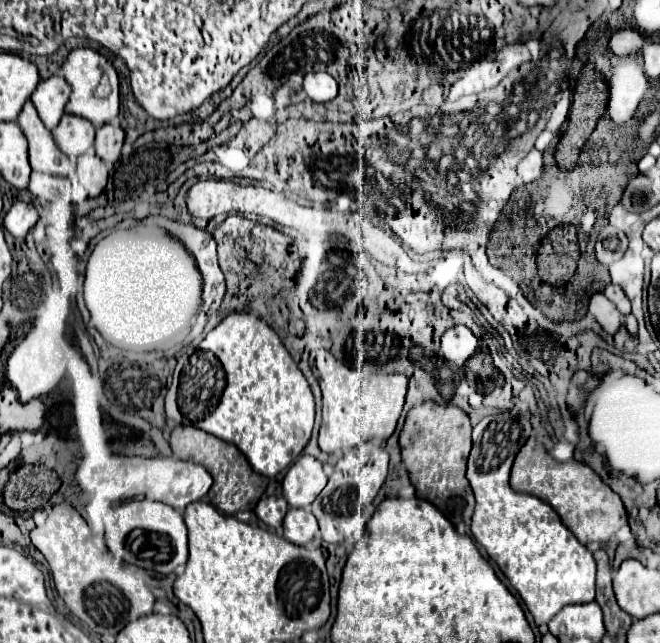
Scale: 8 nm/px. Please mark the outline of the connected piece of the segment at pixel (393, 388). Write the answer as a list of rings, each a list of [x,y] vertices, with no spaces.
[[[326,349],[316,351],[312,357],[312,371],[322,389],[322,425],[318,445],[324,453],[352,449],[358,443],[372,439],[388,439],[398,423],[408,393],[406,375],[366,375],[336,361]]]

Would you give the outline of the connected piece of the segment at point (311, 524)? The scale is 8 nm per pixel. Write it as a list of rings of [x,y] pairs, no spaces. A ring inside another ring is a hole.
[[[288,503],[288,511],[284,517],[284,539],[294,545],[306,545],[318,531],[311,504],[308,507],[290,507]]]

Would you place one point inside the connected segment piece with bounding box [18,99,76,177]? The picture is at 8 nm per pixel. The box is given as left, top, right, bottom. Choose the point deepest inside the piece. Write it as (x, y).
(45, 156)

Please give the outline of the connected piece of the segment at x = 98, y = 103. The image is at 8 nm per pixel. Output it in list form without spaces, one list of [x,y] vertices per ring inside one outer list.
[[[74,49],[68,59],[64,61],[60,75],[66,77],[66,81],[72,85],[72,95],[66,105],[66,113],[80,115],[94,125],[104,125],[110,123],[112,119],[118,117],[118,75],[114,67],[108,63],[108,59],[92,49]]]

